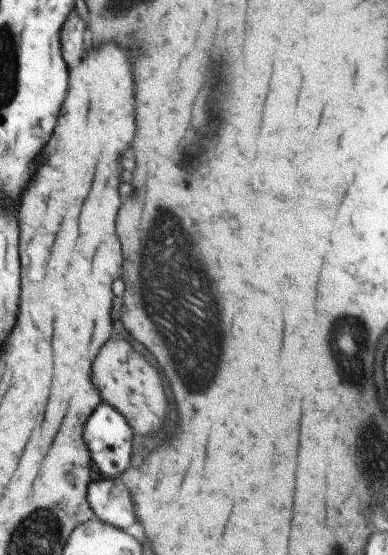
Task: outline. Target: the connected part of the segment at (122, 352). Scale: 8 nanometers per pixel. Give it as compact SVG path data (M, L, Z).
M112 337L100 349L92 369L102 399L114 405L116 411L126 418L136 433L146 437L146 435L156 435L160 433L160 429L164 429L164 423L168 419L168 397L162 385L162 377L158 369L146 363L146 359L140 353L136 353L126 341Z

